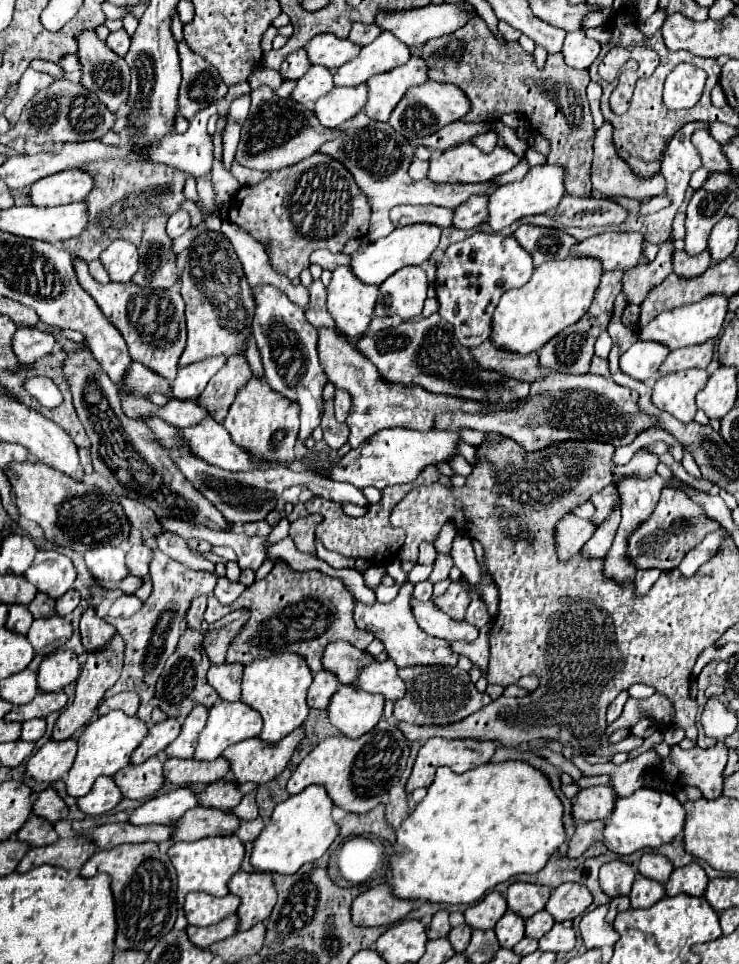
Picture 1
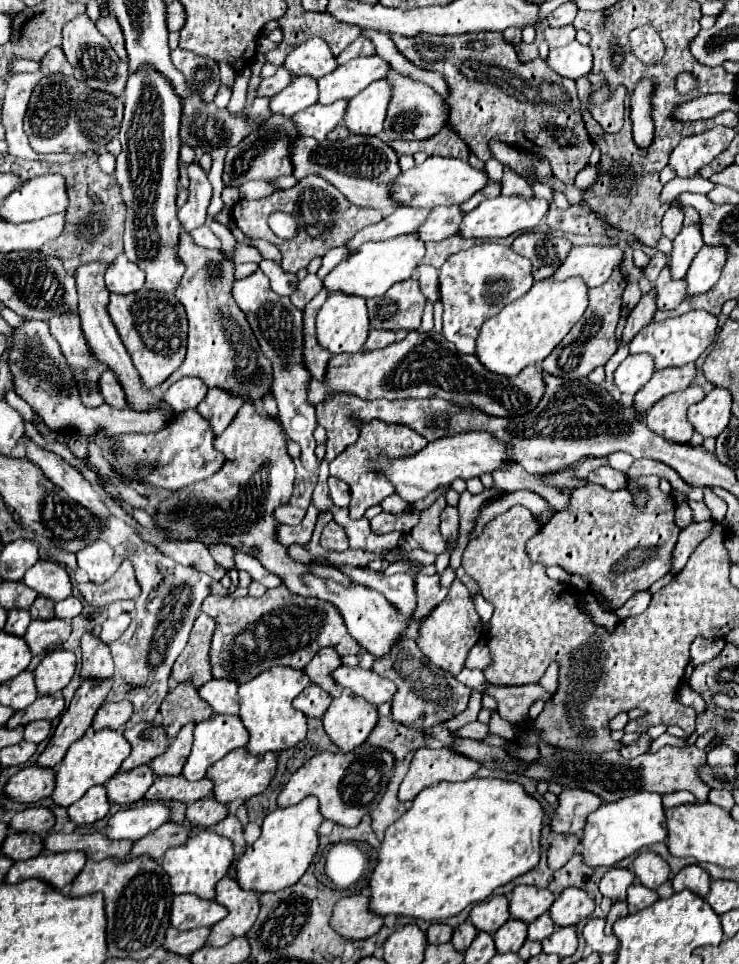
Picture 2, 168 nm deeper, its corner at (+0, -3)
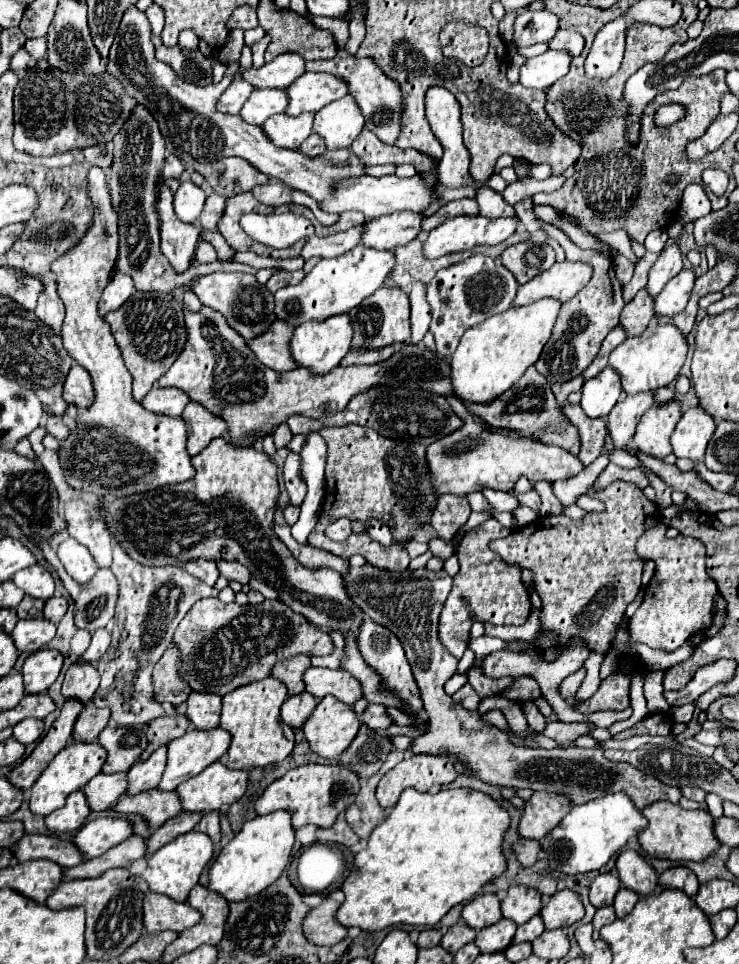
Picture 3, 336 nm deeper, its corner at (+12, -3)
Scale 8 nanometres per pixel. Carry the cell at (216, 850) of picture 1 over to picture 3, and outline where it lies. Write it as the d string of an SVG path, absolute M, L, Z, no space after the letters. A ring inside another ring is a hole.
M188 832L178 836L176 840L172 840L170 844L162 846L160 850L156 850L150 858L148 858L148 868L144 870L142 878L148 882L152 892L158 894L166 894L176 902L186 902L188 892L192 886L198 884L202 870L206 868L206 864L212 860L212 840L204 834L204 832Z

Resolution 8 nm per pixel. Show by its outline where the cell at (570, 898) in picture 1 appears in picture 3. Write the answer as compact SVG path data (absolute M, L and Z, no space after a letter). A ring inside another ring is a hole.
M560 890L556 892L550 902L540 912L546 930L554 928L566 928L584 916L584 906L580 904L580 898L572 890Z

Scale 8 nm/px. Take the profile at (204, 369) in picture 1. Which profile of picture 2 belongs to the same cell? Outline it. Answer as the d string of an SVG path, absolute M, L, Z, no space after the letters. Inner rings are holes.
M186 376L186 378L180 378L178 382L174 382L164 392L164 402L174 412L184 412L184 410L196 408L204 400L206 392L208 392L208 388L204 388L204 384L200 384L200 380Z

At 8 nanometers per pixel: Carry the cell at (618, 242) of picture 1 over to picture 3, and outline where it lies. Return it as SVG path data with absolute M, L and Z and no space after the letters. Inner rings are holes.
M556 262L548 272L532 278L518 288L514 304L530 304L534 300L552 296L560 302L576 296L592 278L592 266L584 262Z

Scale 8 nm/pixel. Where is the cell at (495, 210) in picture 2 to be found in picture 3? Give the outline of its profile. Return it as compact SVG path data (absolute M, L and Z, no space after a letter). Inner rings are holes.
M456 216L454 220L446 220L432 232L428 232L424 240L424 256L438 258L448 252L468 250L476 244L500 244L508 236L516 232L520 218L500 218L490 220L488 216Z

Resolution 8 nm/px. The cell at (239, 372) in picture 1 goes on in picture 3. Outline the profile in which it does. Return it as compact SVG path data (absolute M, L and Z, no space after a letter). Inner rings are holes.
M188 404L184 408L182 418L186 420L188 428L188 452L190 456L196 456L200 450L204 450L212 438L226 436L224 420L220 416L212 416L206 408L200 408L200 404Z

